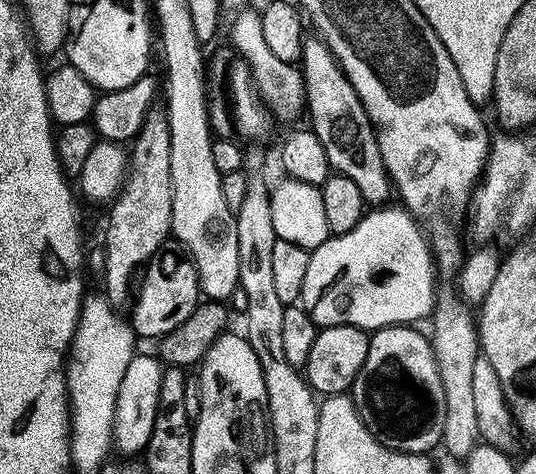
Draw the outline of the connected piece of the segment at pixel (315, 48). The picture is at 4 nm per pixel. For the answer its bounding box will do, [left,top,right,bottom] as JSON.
[298,36,394,207]

